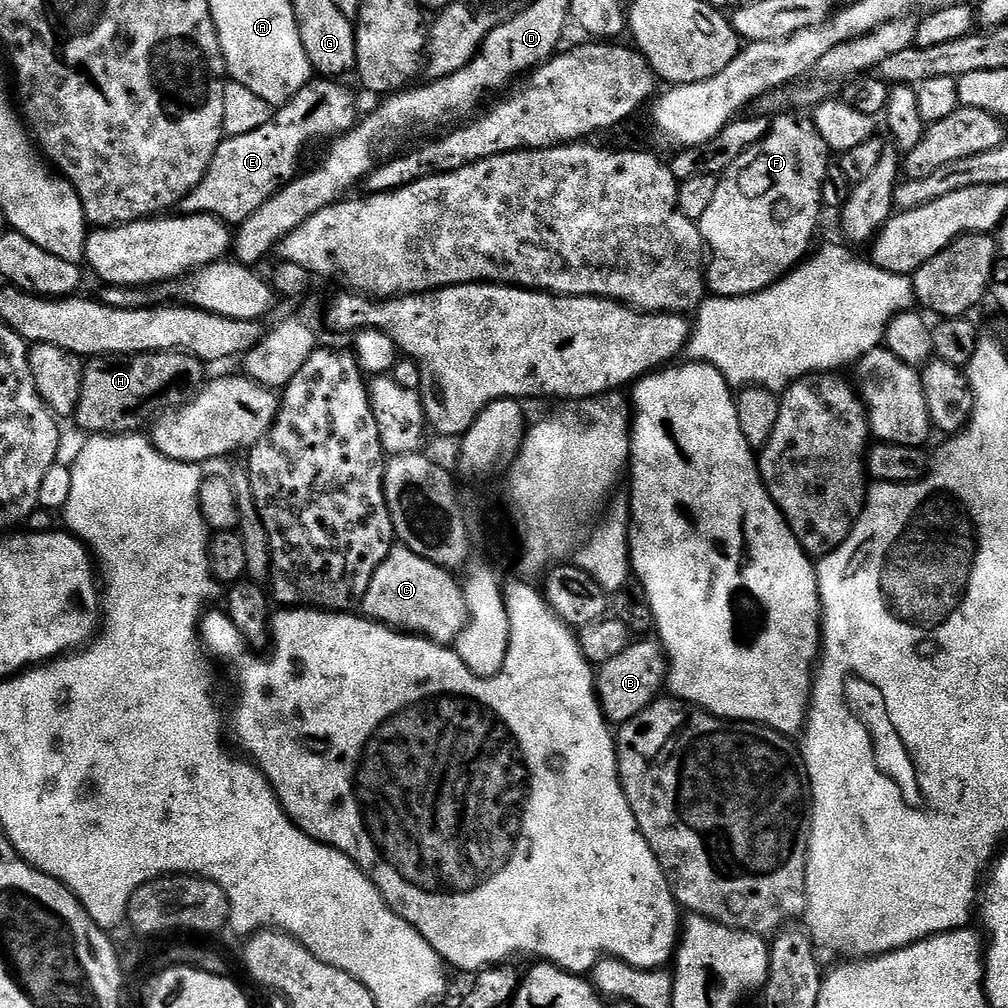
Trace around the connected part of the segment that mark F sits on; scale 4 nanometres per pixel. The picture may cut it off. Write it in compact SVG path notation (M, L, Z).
M796 115L800 116L773 119L768 133L722 173L714 203L698 222L710 249L706 288L712 296L753 296L784 279L809 255L808 247L820 224L820 208L825 207L824 183L830 171L830 150L814 121L807 115Z

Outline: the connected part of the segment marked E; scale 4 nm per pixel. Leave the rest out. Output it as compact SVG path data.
M332 78L313 79L312 83L307 84L306 87L304 87L303 90L292 99L292 101L288 104L279 105L279 107L275 109L272 119L266 122L266 126L258 126L258 130L250 130L250 134L228 136L227 138L221 140L218 150L210 162L208 172L204 175L202 182L198 185L198 187L195 188L194 191L192 191L191 194L178 205L179 211L189 216L216 216L219 220L224 221L224 223L229 226L239 226L243 224L246 218L250 218L250 214L254 214L254 210L258 210L258 206L262 206L262 202L269 200L269 198L272 197L277 190L286 187L289 182L296 179L298 175L298 169L296 169L296 167L300 164L300 155L302 155L303 152L315 142L315 140L326 139L325 141L327 141L329 138L339 138L343 136L344 133L351 132L352 129L356 127L358 123L358 115L356 116L356 96L350 89L343 88L340 84L343 83L337 82Z

